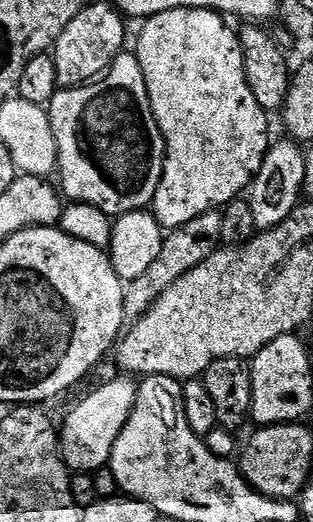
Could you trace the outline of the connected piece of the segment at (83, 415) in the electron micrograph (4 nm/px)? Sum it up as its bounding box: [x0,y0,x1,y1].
[59,374,139,473]

